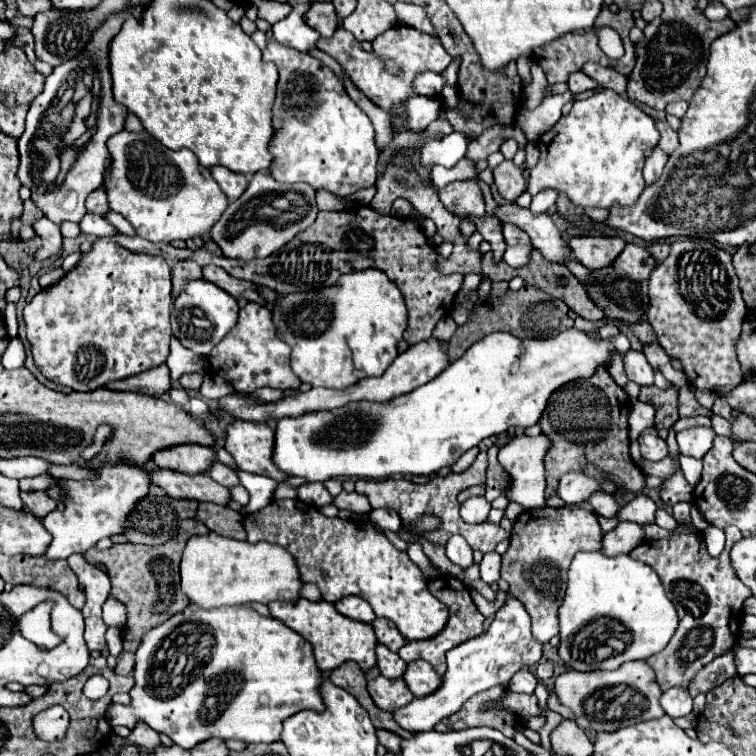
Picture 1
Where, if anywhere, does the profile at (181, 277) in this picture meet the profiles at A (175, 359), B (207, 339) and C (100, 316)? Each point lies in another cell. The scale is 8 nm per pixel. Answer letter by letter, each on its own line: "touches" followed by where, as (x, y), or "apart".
A: apart
B: touches (184, 287)
C: touches (171, 285)

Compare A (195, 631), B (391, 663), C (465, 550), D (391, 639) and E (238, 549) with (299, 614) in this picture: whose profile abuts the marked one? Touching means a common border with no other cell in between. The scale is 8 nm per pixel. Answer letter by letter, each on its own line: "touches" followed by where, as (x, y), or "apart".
A: touches (304, 639)
B: touches (375, 653)
C: apart
D: touches (374, 632)
E: touches (285, 600)

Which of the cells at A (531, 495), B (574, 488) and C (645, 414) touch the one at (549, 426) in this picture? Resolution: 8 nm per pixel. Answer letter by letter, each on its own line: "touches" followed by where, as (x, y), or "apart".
A: touches (543, 462)
B: touches (563, 475)
C: touches (628, 422)

